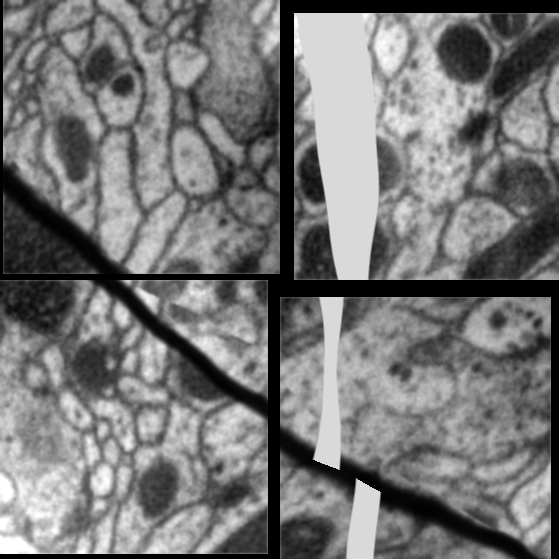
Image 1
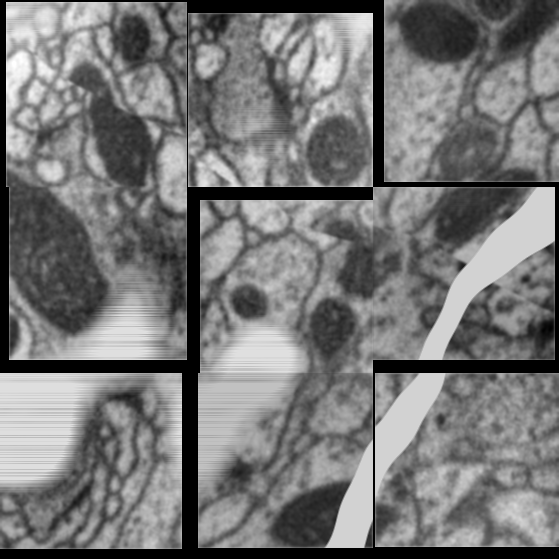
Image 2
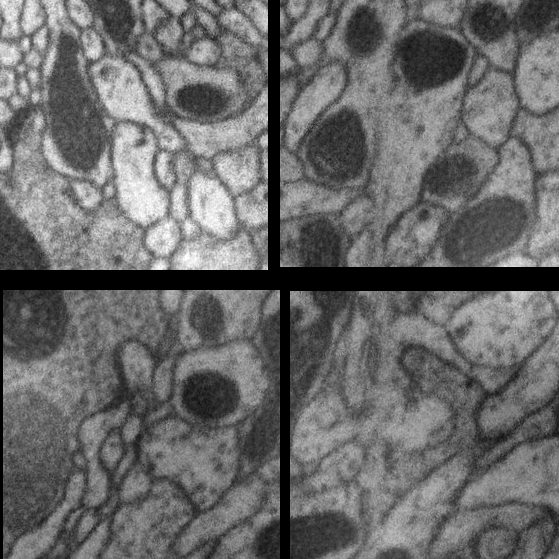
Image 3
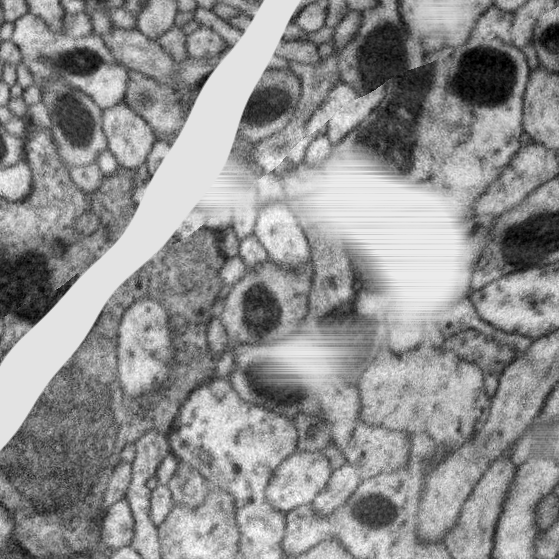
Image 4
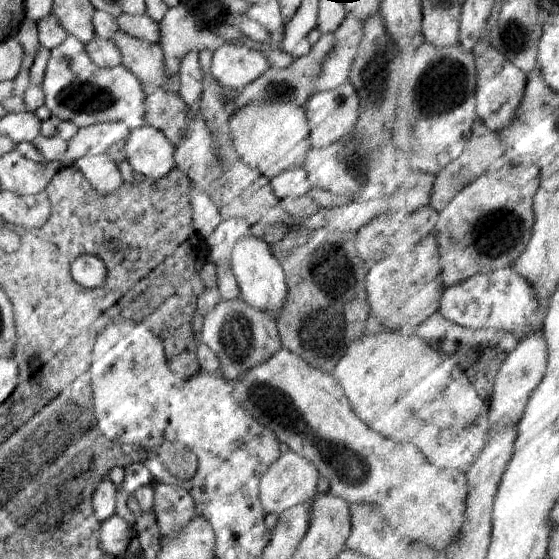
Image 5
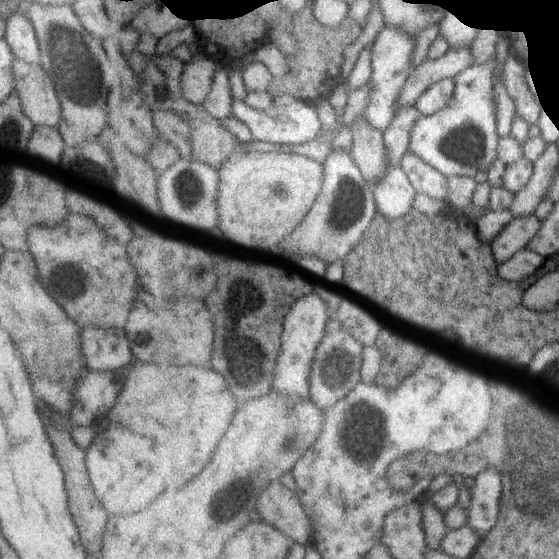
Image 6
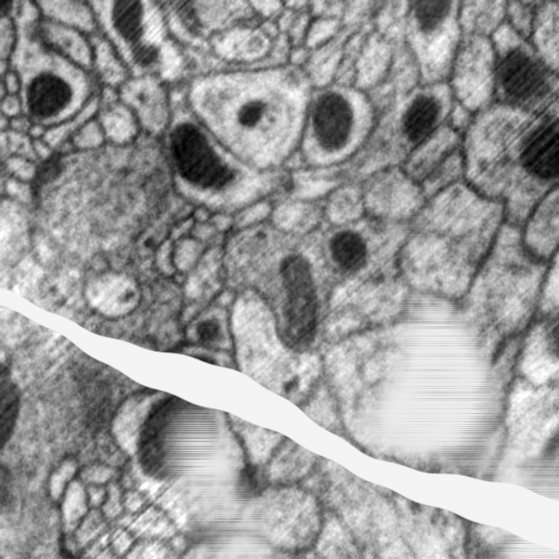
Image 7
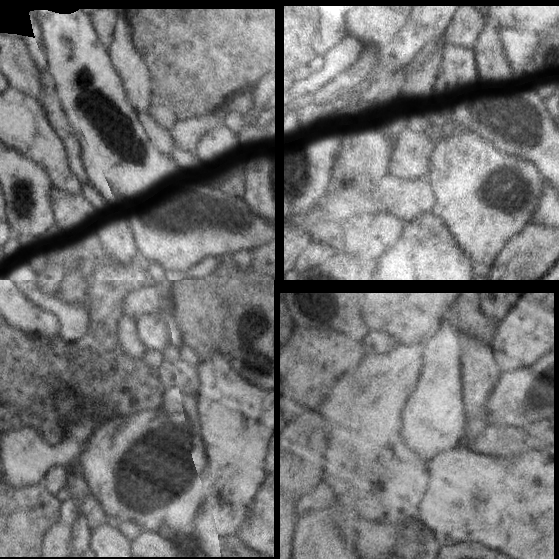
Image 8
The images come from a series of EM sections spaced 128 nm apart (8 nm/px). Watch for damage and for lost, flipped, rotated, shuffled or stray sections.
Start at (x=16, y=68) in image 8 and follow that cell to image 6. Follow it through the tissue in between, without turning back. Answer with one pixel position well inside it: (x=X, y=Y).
(x=452, y=62)

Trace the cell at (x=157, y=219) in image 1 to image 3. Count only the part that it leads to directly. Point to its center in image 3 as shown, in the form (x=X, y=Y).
(x=163, y=240)

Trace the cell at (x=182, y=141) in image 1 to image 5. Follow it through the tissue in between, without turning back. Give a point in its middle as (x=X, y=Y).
(x=262, y=281)

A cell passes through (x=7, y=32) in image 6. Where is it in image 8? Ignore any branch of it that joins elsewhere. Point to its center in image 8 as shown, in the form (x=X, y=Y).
(x=468, y=26)

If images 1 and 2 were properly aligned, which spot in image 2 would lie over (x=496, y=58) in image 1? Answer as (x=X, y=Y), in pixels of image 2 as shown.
(x=482, y=35)

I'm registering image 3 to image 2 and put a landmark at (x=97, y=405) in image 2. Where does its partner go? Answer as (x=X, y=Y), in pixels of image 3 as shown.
(x=65, y=421)

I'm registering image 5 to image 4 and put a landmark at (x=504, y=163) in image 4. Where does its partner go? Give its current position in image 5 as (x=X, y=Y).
(x=461, y=152)

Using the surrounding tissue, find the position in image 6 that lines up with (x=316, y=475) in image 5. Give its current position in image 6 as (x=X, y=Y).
(x=261, y=508)

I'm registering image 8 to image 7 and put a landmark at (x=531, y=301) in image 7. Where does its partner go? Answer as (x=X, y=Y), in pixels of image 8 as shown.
(x=500, y=338)

